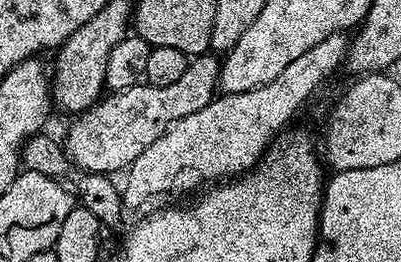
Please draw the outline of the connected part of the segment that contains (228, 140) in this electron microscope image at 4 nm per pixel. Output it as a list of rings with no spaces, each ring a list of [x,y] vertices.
[[[340,31],[332,33],[332,37],[324,37],[320,45],[312,45],[308,53],[296,57],[296,61],[292,61],[292,65],[287,65],[272,81],[268,81],[268,85],[260,89],[248,89],[248,93],[219,94],[208,105],[204,105],[204,109],[196,109],[196,113],[176,121],[176,125],[172,125],[172,129],[168,129],[164,137],[156,137],[156,141],[152,141],[152,145],[148,145],[148,149],[144,149],[144,153],[140,153],[140,157],[136,157],[136,161],[132,161],[132,165],[125,172],[124,178],[130,186],[131,197],[146,199],[149,195],[166,195],[169,191],[178,191],[181,187],[190,191],[193,187],[214,185],[219,181],[246,174],[265,155],[266,148],[274,142],[276,133],[287,130],[286,122],[309,101],[310,94],[338,66],[341,68],[345,64],[347,50],[347,36]]]

